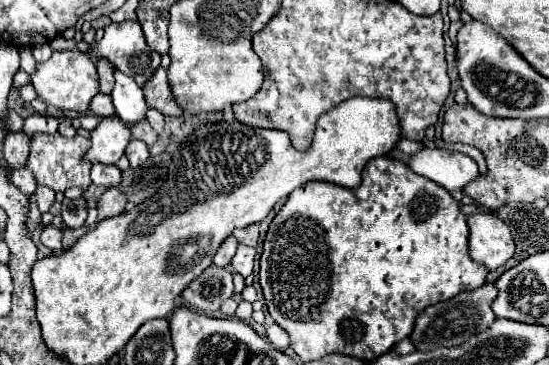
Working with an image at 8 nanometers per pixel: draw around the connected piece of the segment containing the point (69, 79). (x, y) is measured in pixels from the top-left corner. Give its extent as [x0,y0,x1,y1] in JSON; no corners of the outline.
[31,50,99,114]

